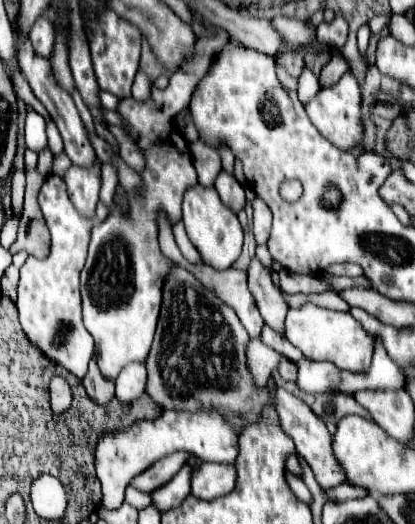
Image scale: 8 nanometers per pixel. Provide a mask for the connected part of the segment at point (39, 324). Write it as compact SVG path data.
M46 177L38 195L38 203L50 229L52 245L46 259L36 259L30 255L20 269L20 285L16 299L20 323L28 339L48 359L62 365L78 379L84 379L88 363L94 355L94 341L82 325L80 269L86 261L86 247L90 241L92 223L86 223L86 219L82 219L82 215L78 215L74 205L70 203L62 177Z

